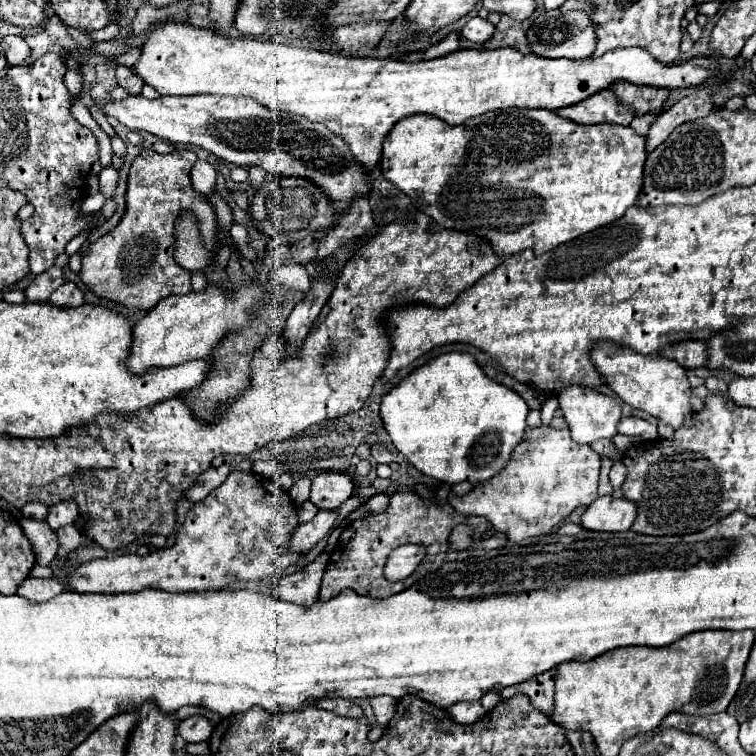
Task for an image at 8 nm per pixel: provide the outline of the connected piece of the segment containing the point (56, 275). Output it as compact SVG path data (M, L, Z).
M51 267L45 273L37 275L25 291L25 303L45 303L49 299L49 295L63 285L63 269L59 267Z

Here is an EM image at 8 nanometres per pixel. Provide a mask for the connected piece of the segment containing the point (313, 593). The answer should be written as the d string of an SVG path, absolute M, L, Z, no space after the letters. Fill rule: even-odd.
M321 553L303 571L281 577L279 587L277 587L279 597L283 601L291 601L291 603L297 603L297 605L303 605L303 607L313 605L319 599L321 580L329 559L328 553Z

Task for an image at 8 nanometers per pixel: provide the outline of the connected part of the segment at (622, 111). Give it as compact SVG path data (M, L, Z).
M609 89L599 91L577 105L565 107L557 111L561 117L567 117L575 123L593 125L593 123L615 123L615 125L629 125L635 117L635 111L619 101L615 93Z

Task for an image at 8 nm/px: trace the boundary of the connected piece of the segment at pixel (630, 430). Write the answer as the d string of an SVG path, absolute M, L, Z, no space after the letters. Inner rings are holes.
M623 417L617 425L617 433L621 435L635 435L635 437L643 437L643 439L657 439L657 427L645 419L637 419L637 417Z

